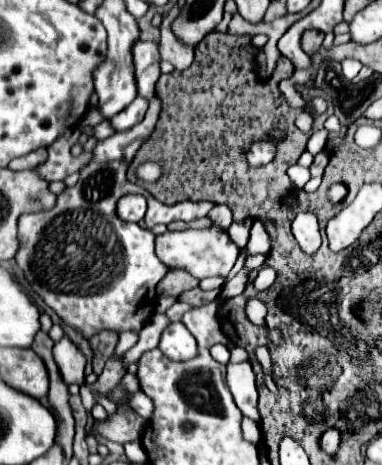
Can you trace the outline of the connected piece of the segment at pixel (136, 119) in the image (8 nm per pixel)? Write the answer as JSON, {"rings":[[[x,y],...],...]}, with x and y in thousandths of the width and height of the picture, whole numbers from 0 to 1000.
{"rings":[[[359,202],[353,215],[348,215],[332,232],[322,232],[322,241],[312,241],[312,245],[301,245],[301,249],[291,254],[296,275],[301,275],[306,284],[322,284],[322,280],[332,280],[332,275],[364,267],[364,262],[374,258],[380,241],[385,241],[385,224],[390,224],[385,211],[374,215],[374,211]]]}

